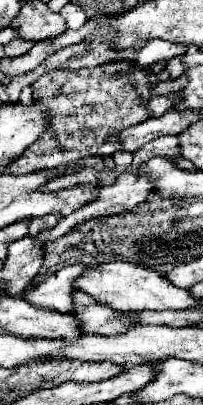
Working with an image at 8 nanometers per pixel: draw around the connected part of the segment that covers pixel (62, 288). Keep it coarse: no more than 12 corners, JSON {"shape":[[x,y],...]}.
{"shape":[[65,265],[23,291],[33,307],[71,313],[73,281],[85,265]]}

